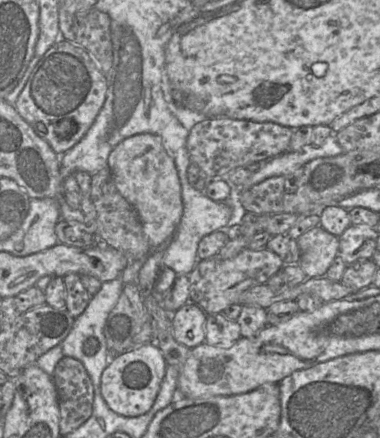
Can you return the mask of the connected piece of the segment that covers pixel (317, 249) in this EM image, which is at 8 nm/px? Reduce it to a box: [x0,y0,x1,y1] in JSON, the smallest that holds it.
[296,225,339,278]

